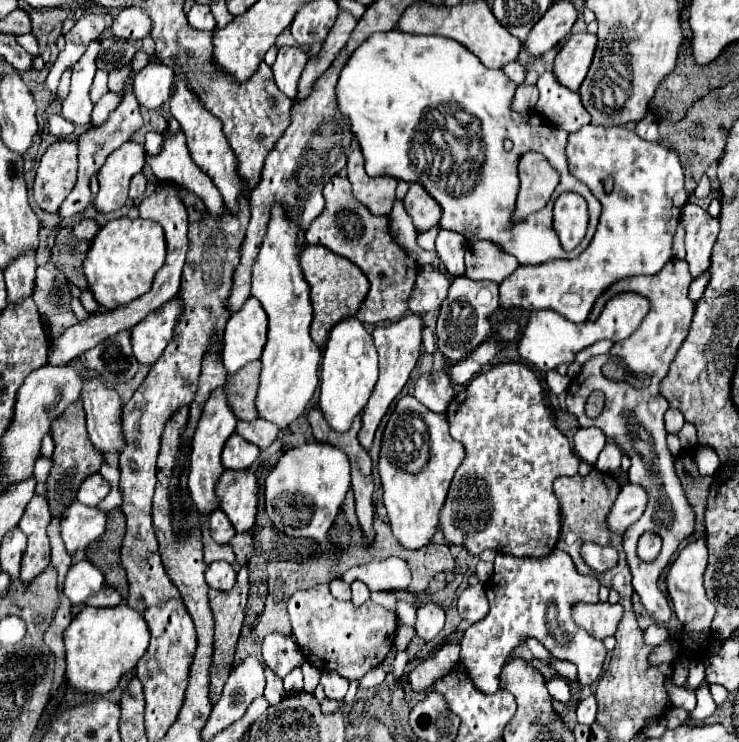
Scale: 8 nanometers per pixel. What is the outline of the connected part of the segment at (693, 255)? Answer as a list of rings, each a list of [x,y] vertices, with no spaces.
[[[686,204],[682,208],[682,226],[685,229],[688,270],[692,274],[692,280],[696,280],[710,266],[710,252],[718,236],[720,222],[700,206]]]

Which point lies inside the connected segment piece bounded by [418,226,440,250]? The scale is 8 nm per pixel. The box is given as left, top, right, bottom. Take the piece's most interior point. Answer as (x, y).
(426, 239)

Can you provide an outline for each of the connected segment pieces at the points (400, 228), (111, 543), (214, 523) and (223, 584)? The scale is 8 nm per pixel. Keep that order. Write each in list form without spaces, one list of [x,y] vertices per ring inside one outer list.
[[[402,202],[394,204],[392,214],[388,218],[390,218],[390,232],[394,234],[394,240],[406,250],[406,254],[410,254],[410,258],[416,258],[419,265],[432,263],[437,256],[437,252],[435,250],[431,252],[424,251],[416,244],[414,224],[412,224],[410,216],[406,214]]]
[[[120,508],[108,512],[106,518],[108,518],[106,532],[102,534],[102,538],[98,538],[98,542],[94,542],[86,548],[86,558],[94,566],[98,566],[98,570],[106,578],[106,584],[116,588],[122,594],[122,598],[126,600],[128,598],[128,580],[126,580],[126,572],[120,562],[120,544],[122,544],[124,530],[126,530],[126,518]]]
[[[220,508],[210,514],[210,534],[212,534],[214,542],[218,542],[218,544],[228,544],[236,534],[234,526],[230,524],[230,520],[226,518],[226,514]]]
[[[212,562],[206,570],[206,582],[214,590],[228,592],[236,584],[236,570],[228,562]]]

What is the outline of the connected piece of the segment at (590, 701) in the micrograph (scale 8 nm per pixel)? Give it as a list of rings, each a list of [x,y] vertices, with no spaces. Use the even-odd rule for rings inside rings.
[[[594,696],[582,698],[576,708],[576,716],[580,724],[592,724],[596,720],[596,698]]]

